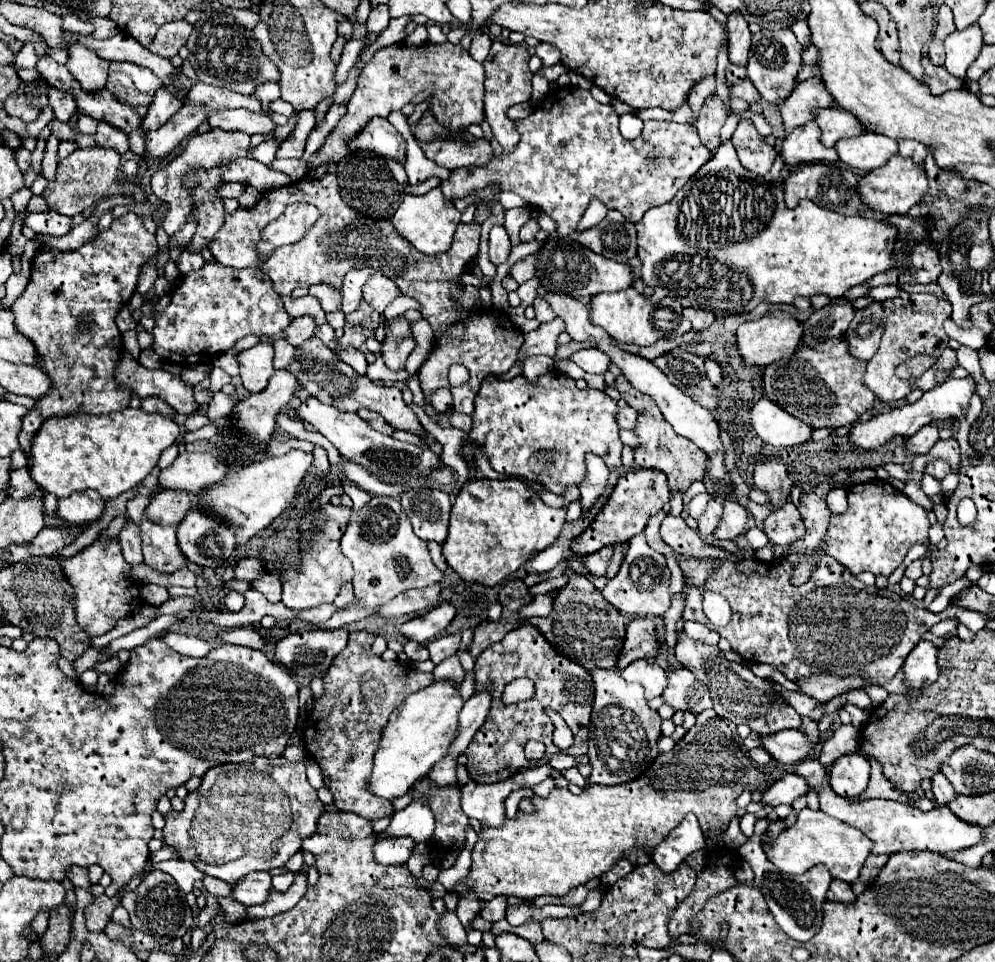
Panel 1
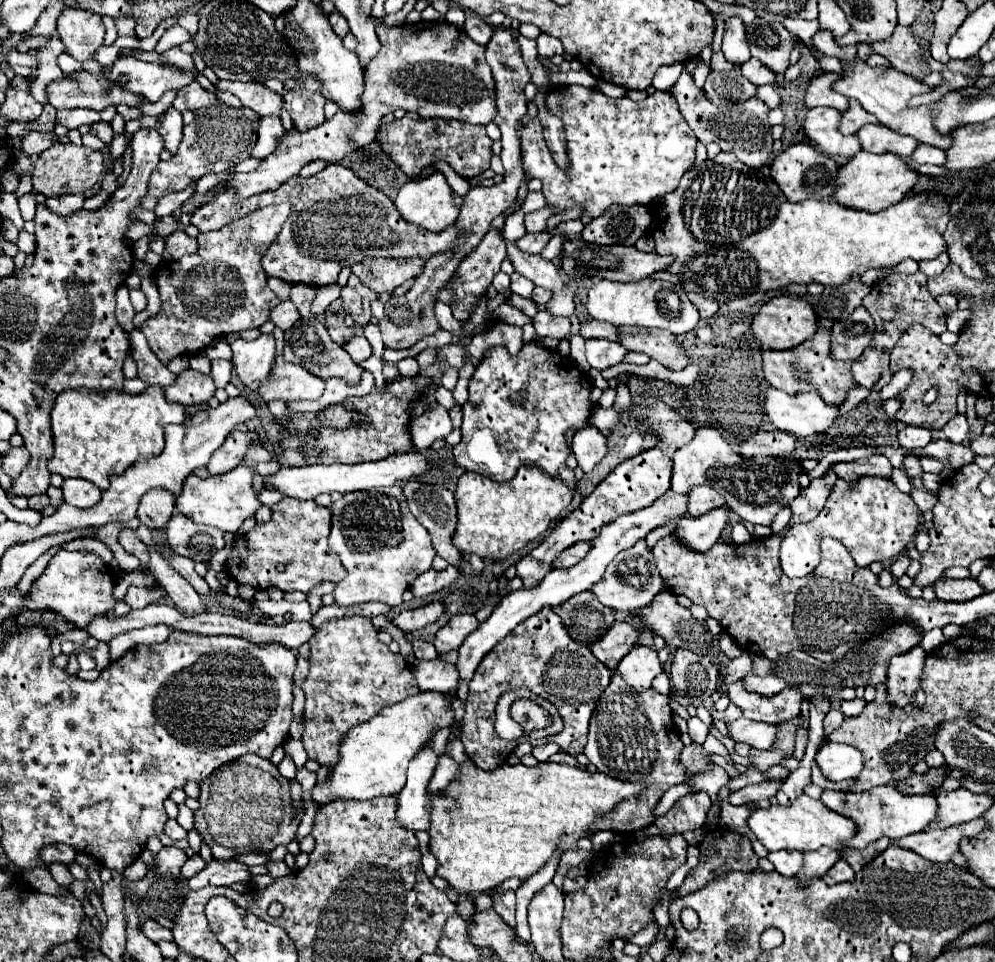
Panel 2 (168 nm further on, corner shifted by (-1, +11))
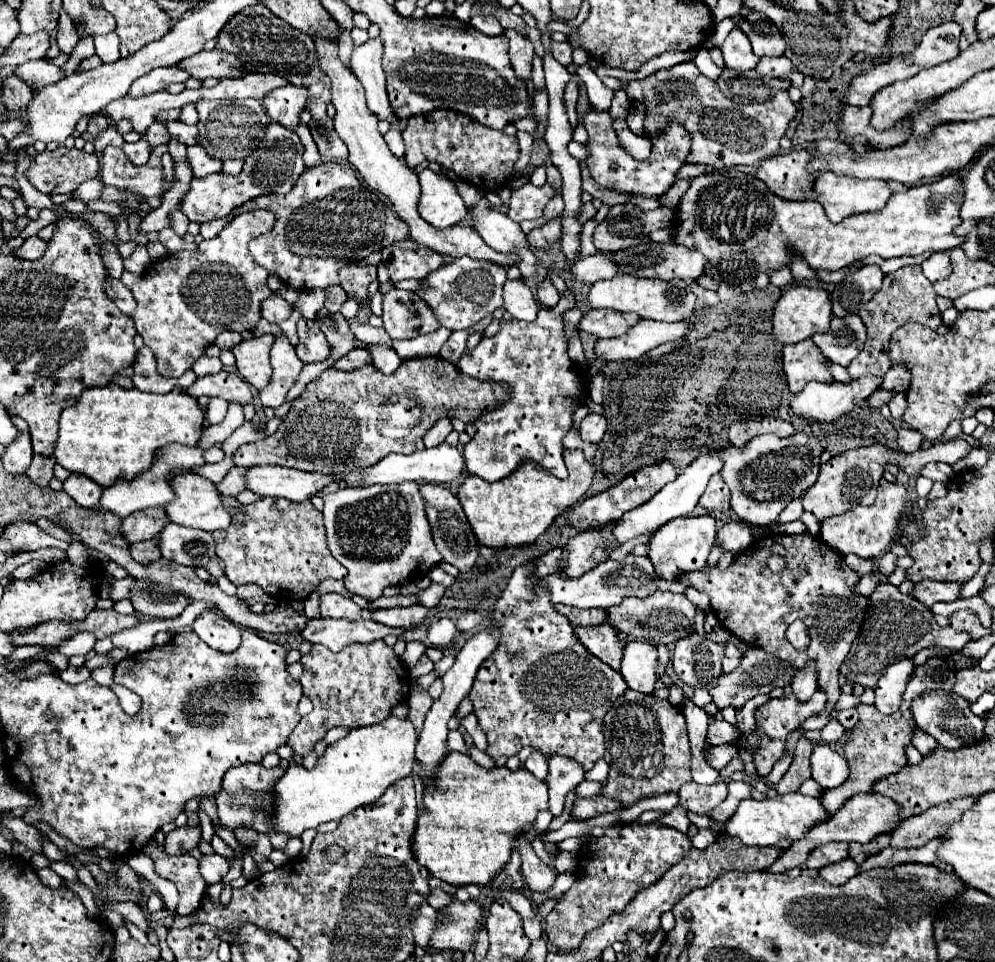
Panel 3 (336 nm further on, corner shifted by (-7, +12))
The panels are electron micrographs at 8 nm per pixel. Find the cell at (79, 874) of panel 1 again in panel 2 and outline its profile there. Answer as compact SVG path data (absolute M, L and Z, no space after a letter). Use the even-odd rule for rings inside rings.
M53 844L53 846L47 846L45 850L41 850L41 858L47 862L47 864L53 864L53 862L63 862L63 864L73 864L75 862L75 850L65 846L65 844Z

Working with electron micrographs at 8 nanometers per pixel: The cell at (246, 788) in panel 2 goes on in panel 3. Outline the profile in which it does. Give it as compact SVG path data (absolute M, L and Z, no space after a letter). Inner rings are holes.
M243 763L241 767L235 767L227 771L223 779L223 789L215 795L217 801L217 813L221 823L227 829L235 829L239 825L251 825L259 833L269 833L271 831L271 785L283 775L285 771L281 767L265 769L261 763Z

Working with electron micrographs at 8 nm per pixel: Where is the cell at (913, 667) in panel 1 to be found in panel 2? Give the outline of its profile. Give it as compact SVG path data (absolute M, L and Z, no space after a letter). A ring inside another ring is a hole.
M917 644L917 648L911 648L909 652L893 656L893 660L889 662L889 672L887 672L887 682L885 682L891 704L897 704L901 708L911 704L911 698L921 688L925 656L927 654L921 644Z

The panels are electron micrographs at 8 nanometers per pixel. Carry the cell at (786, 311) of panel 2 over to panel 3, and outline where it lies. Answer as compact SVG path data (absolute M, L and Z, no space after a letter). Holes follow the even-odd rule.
M793 285L787 289L775 305L773 311L773 335L781 343L799 343L815 333L827 333L831 321L831 301L825 289L821 287L807 287L807 285Z

